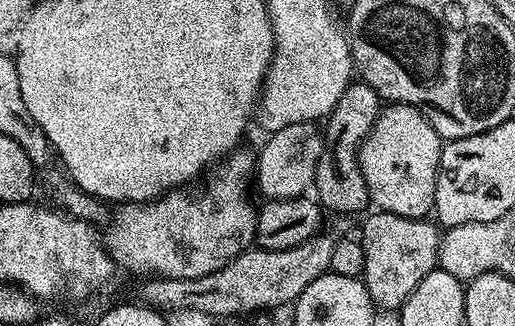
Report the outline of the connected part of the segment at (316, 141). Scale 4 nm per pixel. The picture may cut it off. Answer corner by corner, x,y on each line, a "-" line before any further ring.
313,122
293,123
272,133
267,140
256,157
256,189
259,188
267,200
306,195
315,183
317,162
323,153
325,138
320,127

